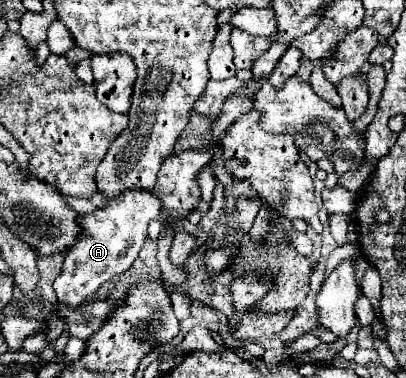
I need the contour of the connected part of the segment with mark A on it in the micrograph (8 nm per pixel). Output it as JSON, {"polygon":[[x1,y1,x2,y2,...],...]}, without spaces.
{"polygon":[[128,190,120,198,106,200,108,206,80,218,84,232,76,246,66,252,62,274,54,280,54,292,58,300,70,308,80,306,104,282,114,280,132,266,132,262,138,258,138,252,142,250,148,222,160,216,160,200,156,200,156,196,150,192]]}

